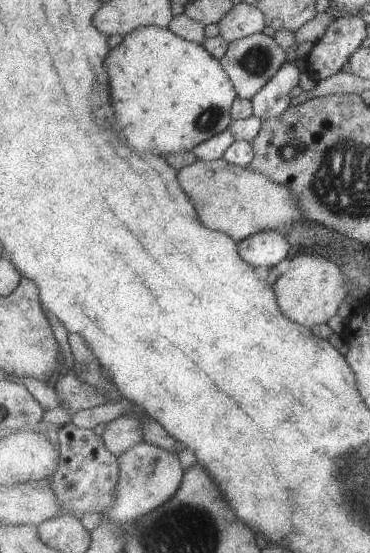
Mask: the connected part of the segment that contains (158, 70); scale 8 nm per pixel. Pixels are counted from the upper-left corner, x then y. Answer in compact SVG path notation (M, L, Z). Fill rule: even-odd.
M156 26L139 27L132 30L116 49L112 49L112 57L108 57L108 65L104 65L110 85L110 93L112 93L112 105L116 109L116 115L120 117L120 123L124 125L126 133L130 133L130 141L134 141L134 145L158 151L158 153L174 153L182 151L192 151L197 145L204 143L207 139L218 135L220 132L227 130L233 123L233 105L239 93L236 91L235 85L224 69L221 60L217 60L203 44L188 41L179 35L176 35L170 28L164 29Z

